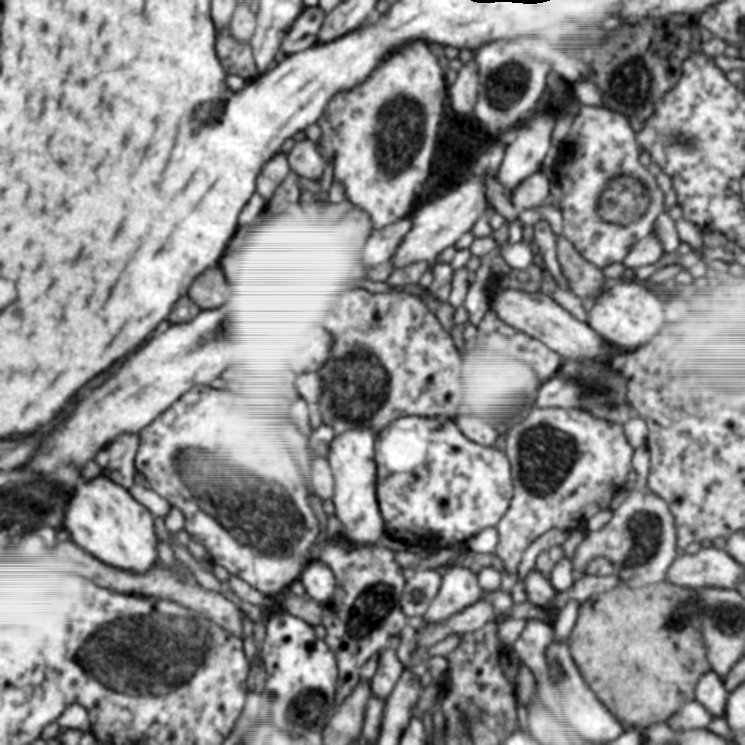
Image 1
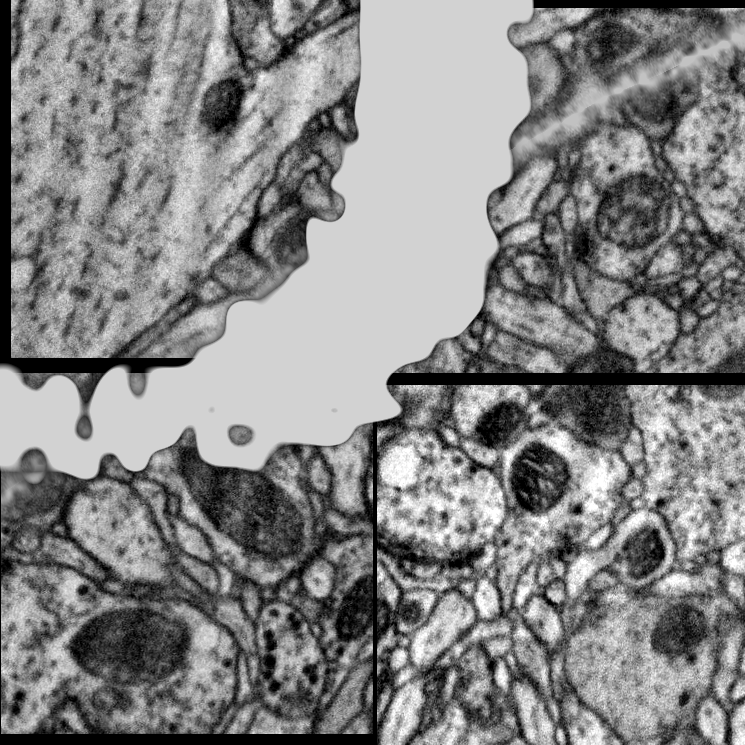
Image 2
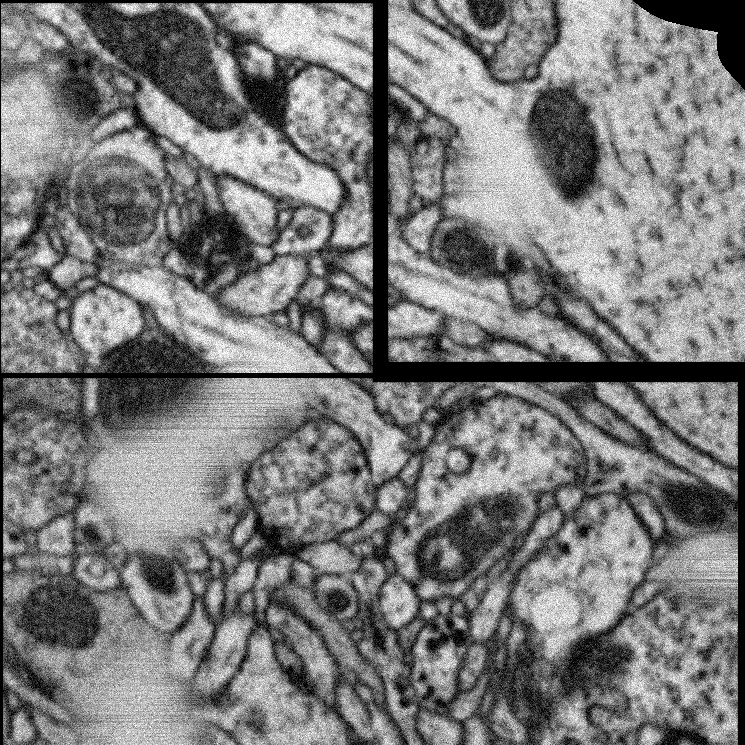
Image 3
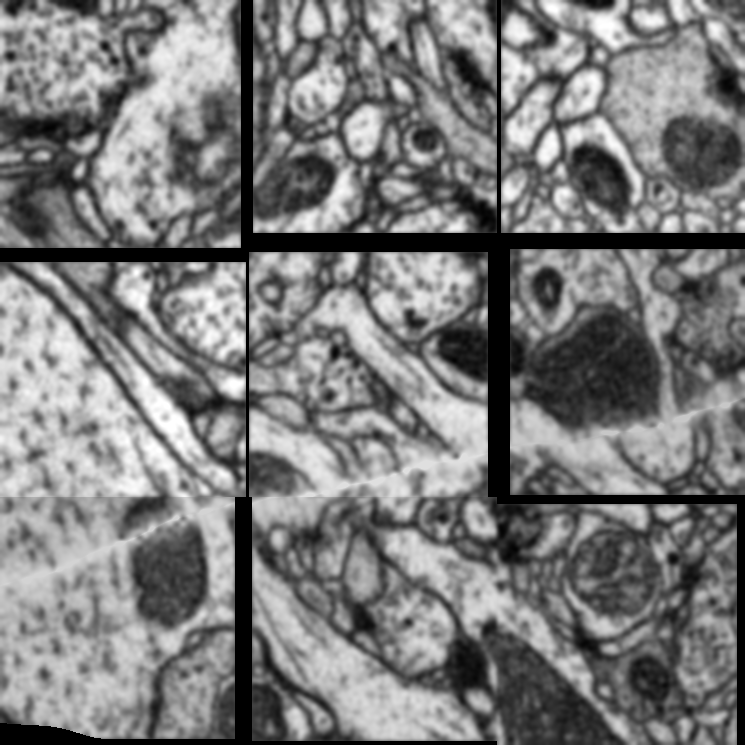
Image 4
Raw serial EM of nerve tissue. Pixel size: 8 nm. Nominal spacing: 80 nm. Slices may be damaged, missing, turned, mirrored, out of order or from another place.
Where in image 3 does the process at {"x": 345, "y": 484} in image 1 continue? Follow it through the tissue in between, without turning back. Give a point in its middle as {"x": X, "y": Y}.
{"x": 195, "y": 319}

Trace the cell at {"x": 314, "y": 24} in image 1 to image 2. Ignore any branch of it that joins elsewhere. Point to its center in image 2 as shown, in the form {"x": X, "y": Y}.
{"x": 333, "y": 6}

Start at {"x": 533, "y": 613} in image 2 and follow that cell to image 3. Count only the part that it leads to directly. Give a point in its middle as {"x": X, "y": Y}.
{"x": 188, "y": 649}

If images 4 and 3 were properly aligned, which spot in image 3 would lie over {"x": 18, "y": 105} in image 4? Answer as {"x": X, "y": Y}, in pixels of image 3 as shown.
{"x": 725, "y": 619}

